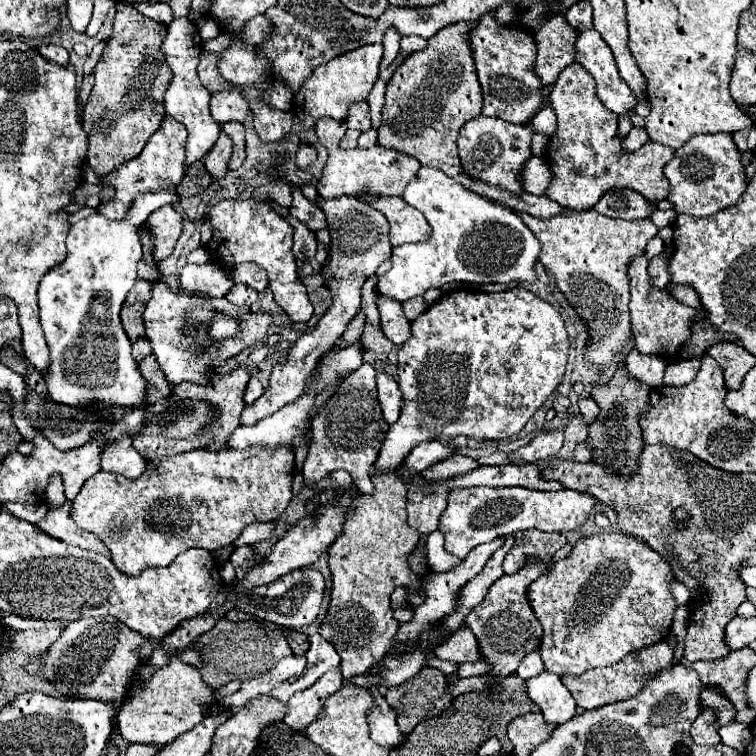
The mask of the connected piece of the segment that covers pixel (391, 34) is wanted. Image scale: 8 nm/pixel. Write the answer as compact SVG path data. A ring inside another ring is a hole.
M388 27L384 33L384 69L396 59L400 49L400 33L394 27Z

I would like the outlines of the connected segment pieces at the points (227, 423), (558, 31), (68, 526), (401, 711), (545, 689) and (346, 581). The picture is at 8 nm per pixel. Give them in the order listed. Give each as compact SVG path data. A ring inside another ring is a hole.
M238 367L230 375L214 375L206 387L194 385L194 383L180 383L172 387L174 401L168 407L168 411L162 415L172 413L172 407L176 407L176 403L180 403L180 399L184 397L204 399L212 403L220 411L220 419L212 423L212 431L216 431L216 439L212 439L210 447L224 449L224 439L228 439L230 431L238 425L238 417L244 409L242 395L248 379L250 379L248 371L244 367Z
M552 17L534 33L538 45L538 77L552 85L558 75L574 63L578 31L566 23L566 17Z
M66 503L58 509L50 509L48 511L48 517L44 521L38 523L38 527L42 531L46 531L48 535L52 537L58 537L60 541L66 541L70 545L76 545L76 547L82 547L82 549L88 549L88 551L96 551L104 557L110 559L110 551L108 547L94 535L94 533L88 533L86 529L80 529L70 517L68 517L68 509L72 505Z
M424 667L418 675L414 675L412 679L404 681L402 685L396 685L396 687L388 687L384 699L388 701L388 705L396 711L396 721L398 721L398 729L408 735L420 721L426 721L426 719L432 719L436 715L440 715L446 707L450 707L450 703L454 701L454 697L448 693L448 679L444 679L446 675L438 669L430 669L430 667Z
M544 671L530 679L526 685L530 699L534 699L534 703L542 709L546 722L566 723L575 715L577 705L568 689L562 685L560 677Z
M376 475L376 477L372 477L372 479L374 479L374 493L372 493L372 495L360 493L360 495L354 499L356 505L350 507L350 513L346 515L342 533L340 533L338 539L332 543L332 547L328 547L328 567L330 567L330 571L332 571L332 583L334 583L334 585L332 585L332 591L330 591L330 605L328 605L326 617L324 617L324 621L322 621L318 633L320 633L324 639L328 639L328 641L336 647L336 653L338 653L340 659L342 659L340 669L342 669L344 679L350 679L350 677L354 677L354 675L362 675L368 667L372 667L372 663L378 663L378 661L384 657L384 653L392 647L392 639L394 639L394 635L396 635L396 631L398 631L398 621L396 621L394 615L392 615L390 595L392 595L392 591L394 591L396 587L410 587L410 585L416 585L416 583L418 583L418 577L416 577L414 571L408 567L408 557L410 557L410 553L414 551L414 547L416 547L416 543L418 543L418 537L420 537L420 533L418 533L418 531L412 531L412 527L408 527L408 523L406 523L406 493L408 493L408 491L404 489L404 483L398 479L398 475Z

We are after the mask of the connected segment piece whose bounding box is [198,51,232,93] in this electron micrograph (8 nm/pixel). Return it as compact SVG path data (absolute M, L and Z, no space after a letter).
M202 51L200 55L200 79L202 84L207 88L209 93L220 93L226 89L226 85L232 85L230 81L226 81L220 71L218 71L218 61L220 55L214 55L210 51Z

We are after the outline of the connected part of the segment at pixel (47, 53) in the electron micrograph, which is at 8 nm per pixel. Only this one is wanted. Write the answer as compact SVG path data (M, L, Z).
M52 43L50 45L40 45L38 53L44 59L48 59L50 63L56 63L56 65L62 65L62 67L68 65L68 51L64 47L60 47L60 45L52 45Z

